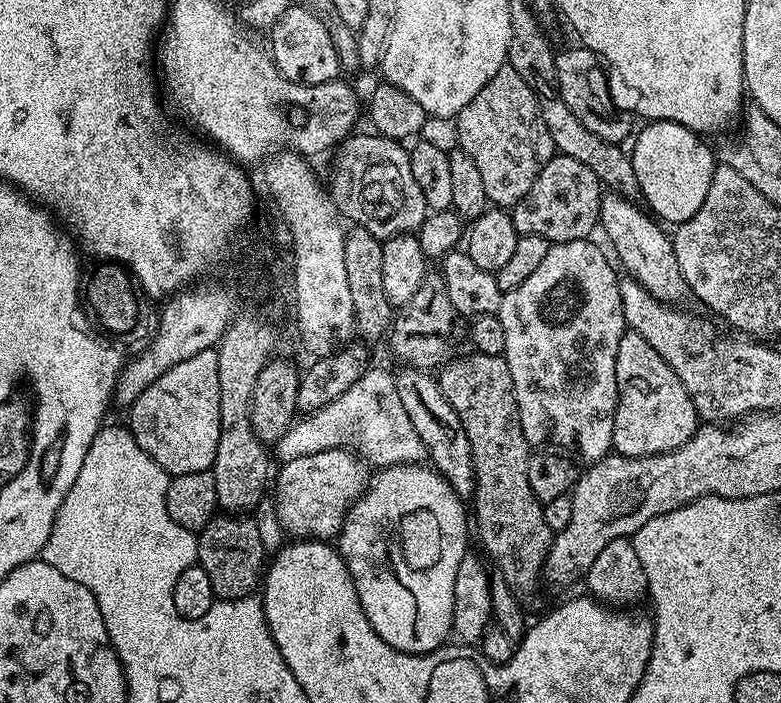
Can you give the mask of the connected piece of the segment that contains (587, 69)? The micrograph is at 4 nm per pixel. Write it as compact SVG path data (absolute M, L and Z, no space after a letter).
M583 46L575 47L568 48L565 52L556 52L556 85L562 94L562 102L570 106L574 118L578 118L586 130L598 134L598 138L606 142L623 145L633 135L634 127L630 121L620 117L620 112L612 101L612 92L608 89L609 73L595 52Z

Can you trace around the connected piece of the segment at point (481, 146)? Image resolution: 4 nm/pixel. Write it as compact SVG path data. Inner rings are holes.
M507 62L454 117L455 124L456 140L460 143L457 144L459 151L470 154L470 158L474 158L474 166L478 166L478 175L482 177L482 187L486 189L489 205L501 210L511 210L516 207L517 202L526 198L530 186L534 186L534 178L542 174L546 162L550 162L554 155L550 130L546 130L546 122L542 122L542 114L538 110L534 90L530 90L530 86L522 82L518 70L514 70Z

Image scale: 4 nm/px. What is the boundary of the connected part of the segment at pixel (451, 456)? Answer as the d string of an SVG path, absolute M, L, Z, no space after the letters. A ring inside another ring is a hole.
M405 367L400 371L404 372L395 373L398 398L402 398L402 406L406 414L410 414L414 430L427 447L431 465L446 477L461 498L471 497L475 493L475 476L469 438L462 428L462 422L458 422L458 414L454 414L454 406L446 402L446 394L442 394L439 379L428 370Z

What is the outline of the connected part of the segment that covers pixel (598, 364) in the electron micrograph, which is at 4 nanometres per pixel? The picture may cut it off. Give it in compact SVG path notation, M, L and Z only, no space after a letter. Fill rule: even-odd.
M587 239L551 245L538 270L534 270L522 286L504 293L498 313L502 331L506 333L503 358L510 366L510 378L514 382L526 442L536 450L545 446L556 450L569 448L577 452L584 462L602 460L613 451L612 435L618 398L616 359L618 342L622 342L626 331L620 293L621 277L616 276L617 269L609 253L604 253L592 243L591 239Z

